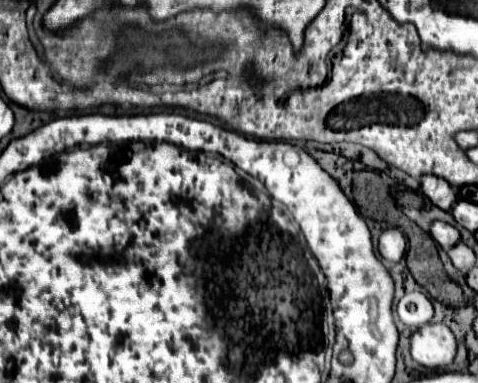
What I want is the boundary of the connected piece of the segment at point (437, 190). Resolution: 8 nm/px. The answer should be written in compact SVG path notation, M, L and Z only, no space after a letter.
M422 176L422 190L438 208L442 208L446 212L450 212L452 204L458 200L452 186L436 176Z

